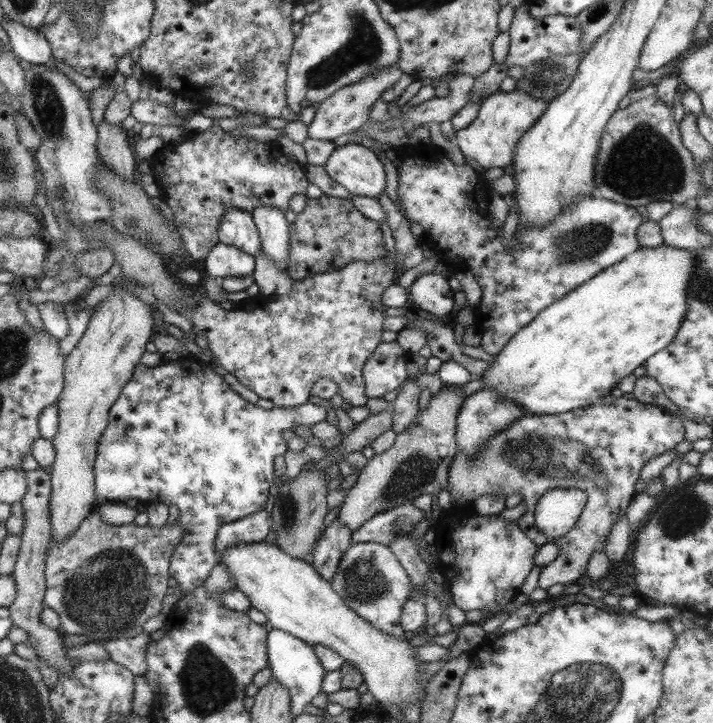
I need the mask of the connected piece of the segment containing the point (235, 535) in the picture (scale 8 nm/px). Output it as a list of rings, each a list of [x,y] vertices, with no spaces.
[[[263,508],[257,514],[249,514],[241,520],[231,522],[231,524],[223,524],[215,536],[215,552],[219,554],[227,546],[235,546],[235,544],[263,542],[269,532],[271,530],[267,524],[267,512]]]

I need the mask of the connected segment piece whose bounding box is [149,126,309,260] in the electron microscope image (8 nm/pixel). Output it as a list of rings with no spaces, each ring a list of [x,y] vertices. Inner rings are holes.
[[[213,126],[205,132],[187,134],[177,142],[169,142],[159,150],[157,162],[149,162],[161,198],[169,206],[185,250],[193,260],[205,260],[209,250],[219,244],[219,220],[227,208],[239,208],[251,214],[253,208],[261,204],[285,212],[289,210],[287,202],[291,196],[305,194],[309,182],[303,174],[303,166],[293,166],[293,162],[285,158],[271,158],[271,152],[265,148],[269,150],[269,146],[259,140],[247,136],[235,138]],[[259,146],[263,146],[263,152],[257,150]]]

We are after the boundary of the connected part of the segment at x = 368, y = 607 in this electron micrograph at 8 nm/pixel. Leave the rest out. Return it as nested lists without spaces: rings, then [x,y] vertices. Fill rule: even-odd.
[[[379,542],[349,546],[333,572],[331,590],[339,596],[345,608],[351,608],[373,628],[399,640],[405,640],[405,630],[401,626],[401,610],[403,604],[413,596],[413,582],[409,580],[405,568],[399,564],[389,546]]]

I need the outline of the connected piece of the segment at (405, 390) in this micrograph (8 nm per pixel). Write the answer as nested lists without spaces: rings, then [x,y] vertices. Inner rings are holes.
[[[409,378],[409,380],[401,386],[397,398],[395,398],[393,404],[391,404],[391,410],[393,410],[393,426],[391,426],[391,430],[393,430],[393,432],[397,432],[397,434],[405,432],[405,428],[407,428],[407,426],[415,420],[415,416],[421,412],[421,410],[417,408],[421,392],[423,392],[423,388],[419,388],[413,378]]]

